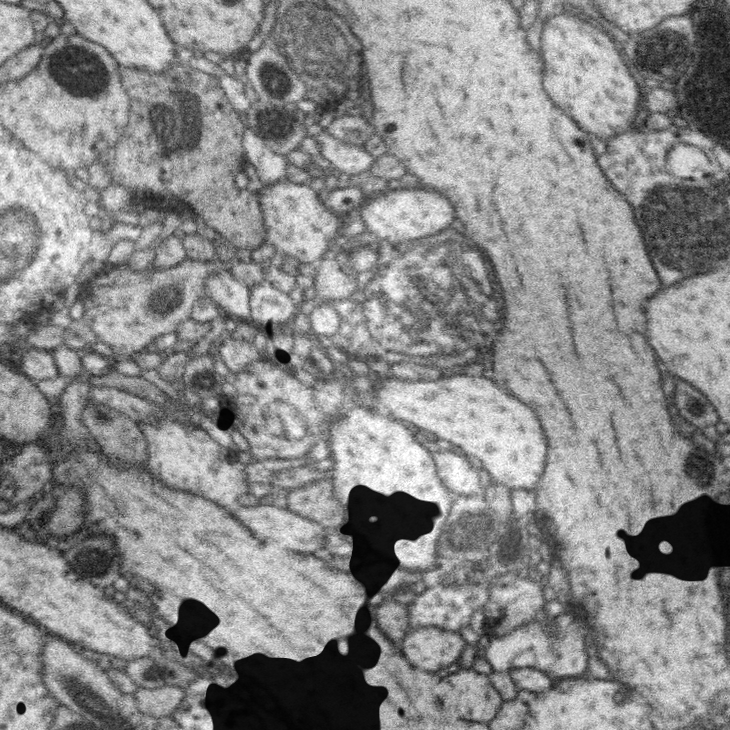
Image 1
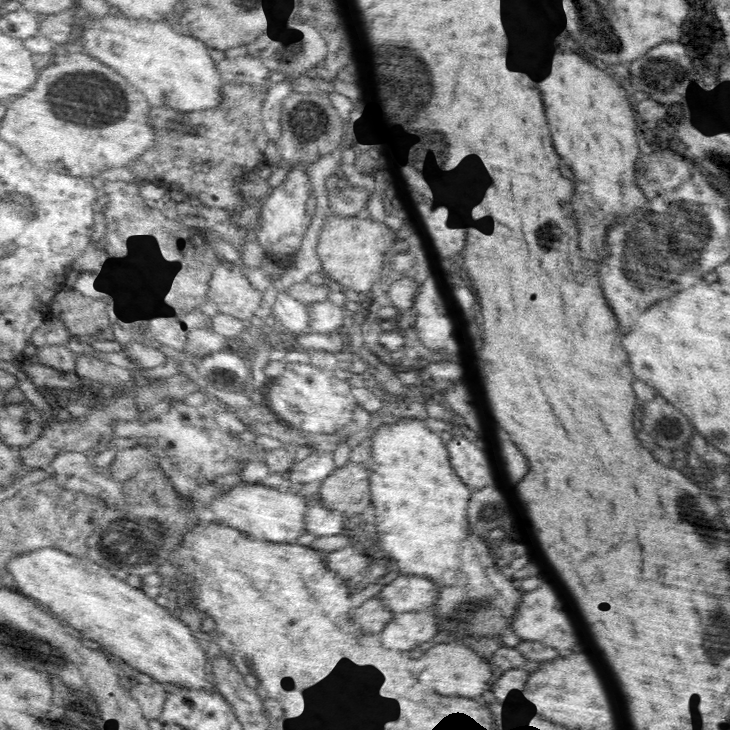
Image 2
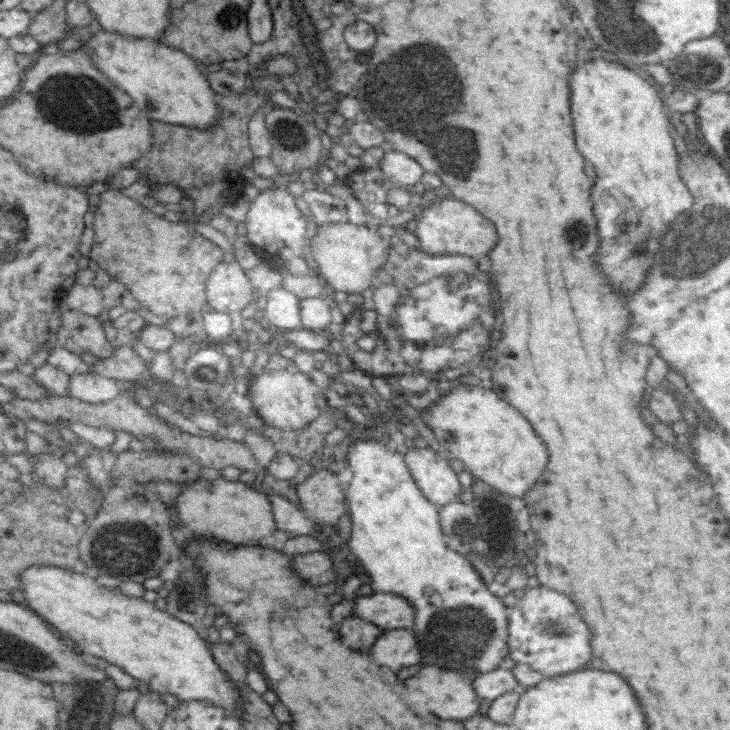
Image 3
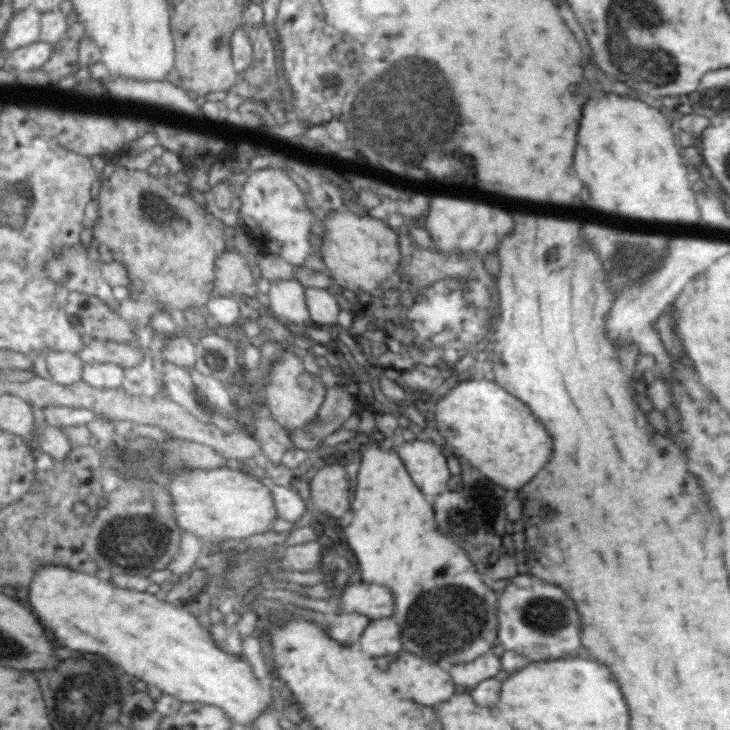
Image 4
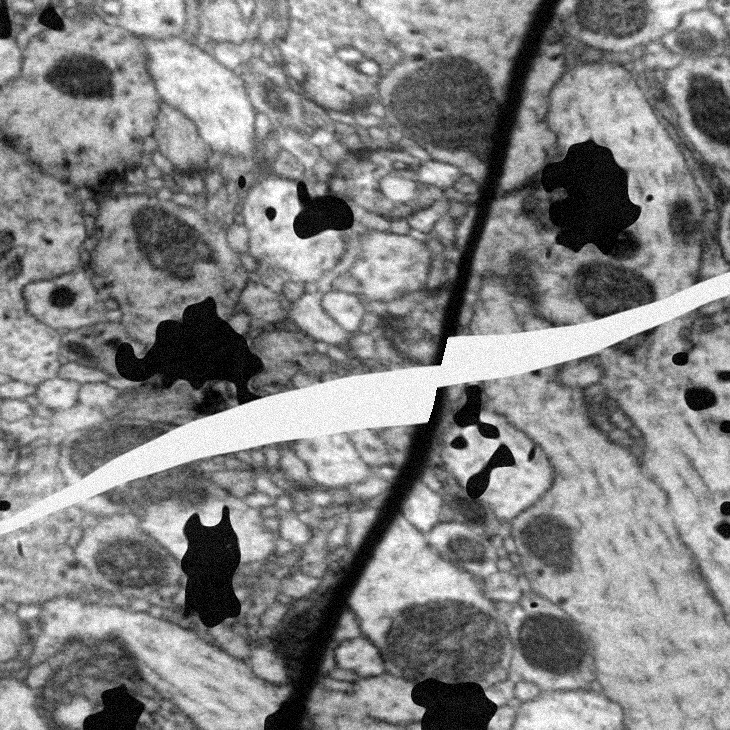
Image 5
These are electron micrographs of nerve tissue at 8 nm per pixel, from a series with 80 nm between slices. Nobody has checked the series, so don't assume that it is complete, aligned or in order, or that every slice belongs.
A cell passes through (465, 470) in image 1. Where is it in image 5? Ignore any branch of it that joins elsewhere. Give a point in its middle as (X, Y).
(421, 507)

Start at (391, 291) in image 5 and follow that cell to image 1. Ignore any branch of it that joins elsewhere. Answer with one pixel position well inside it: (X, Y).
(294, 221)

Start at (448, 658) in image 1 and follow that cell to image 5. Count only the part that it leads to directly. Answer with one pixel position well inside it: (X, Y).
(357, 655)

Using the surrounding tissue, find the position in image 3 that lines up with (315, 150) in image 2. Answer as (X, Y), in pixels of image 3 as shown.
(299, 160)

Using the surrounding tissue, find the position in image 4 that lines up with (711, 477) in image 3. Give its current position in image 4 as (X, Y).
(715, 473)

